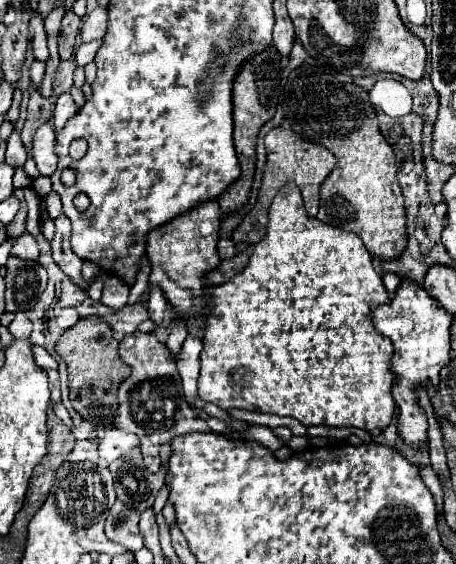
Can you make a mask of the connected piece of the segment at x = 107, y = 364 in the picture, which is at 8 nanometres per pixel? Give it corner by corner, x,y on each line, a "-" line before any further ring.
79,318
75,326
67,328
55,344
57,354
65,360
69,370
69,398
73,408
93,426
111,424
117,412
117,388
129,376
131,366
125,364
117,352
119,342
113,338
111,326
103,318

